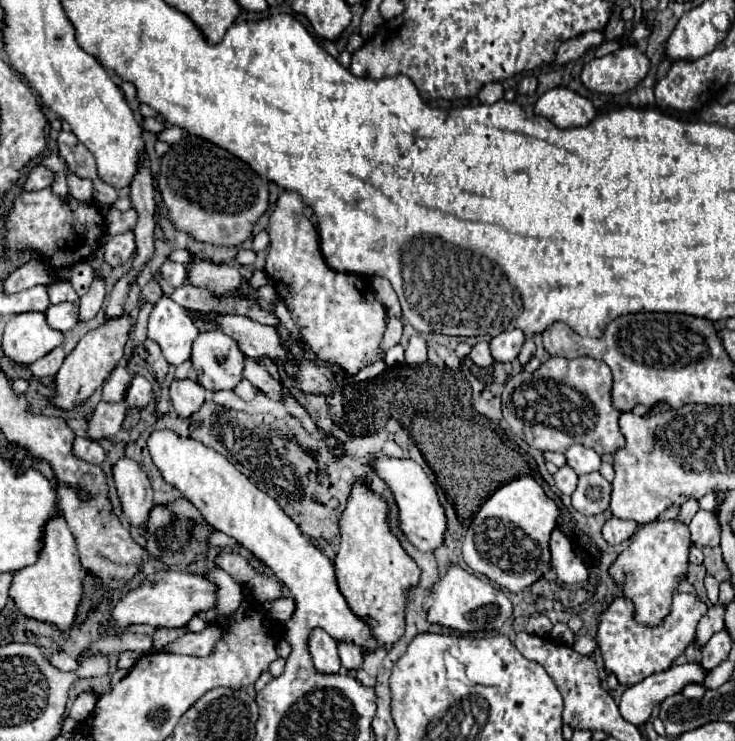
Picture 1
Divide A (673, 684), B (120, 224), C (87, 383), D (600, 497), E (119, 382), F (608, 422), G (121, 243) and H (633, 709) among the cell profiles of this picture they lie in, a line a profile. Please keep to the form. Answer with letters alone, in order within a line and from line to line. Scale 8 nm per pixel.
A H
B
C
D
E
F
G

